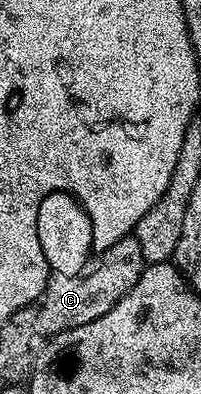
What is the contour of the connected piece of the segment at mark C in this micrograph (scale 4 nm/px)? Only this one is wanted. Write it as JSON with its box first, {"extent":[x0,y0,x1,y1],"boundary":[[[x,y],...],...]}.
{"extent":[36,235,147,338],"boundary":[[[136,235],[124,236],[115,246],[100,253],[97,265],[90,267],[82,275],[67,277],[66,274],[50,275],[45,292],[36,305],[40,316],[37,318],[37,328],[41,333],[52,338],[60,332],[71,330],[75,326],[83,326],[87,322],[95,322],[95,318],[103,318],[135,282],[139,282],[141,271],[147,267],[143,258],[143,250],[139,250]]]}

